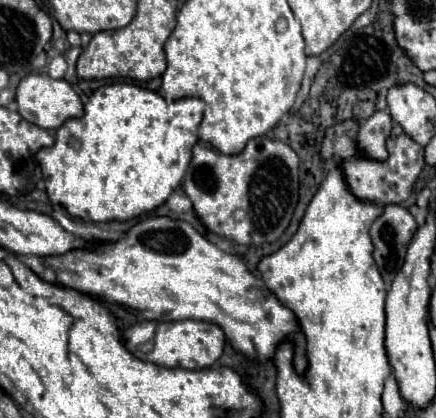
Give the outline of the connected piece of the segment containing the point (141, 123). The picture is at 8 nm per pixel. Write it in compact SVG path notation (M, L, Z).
M107 84L107 86L101 86L97 88L91 96L89 96L89 102L85 104L85 114L81 118L71 118L67 120L57 132L55 132L55 144L53 148L43 148L39 150L35 156L41 164L41 172L43 172L43 180L47 184L47 194L49 194L49 200L53 204L61 204L71 216L75 218L81 218L85 222L109 222L109 220L127 220L127 218L133 218L133 216L139 216L143 212L151 212L155 210L157 206L161 206L169 194L181 184L183 176L185 176L185 170L189 166L189 160L191 160L191 148L195 146L197 142L197 128L203 120L203 110L205 110L205 102L201 98L181 98L177 102L165 102L159 94L151 92L151 90L145 90L145 88L139 88L139 86L133 86L133 84Z

